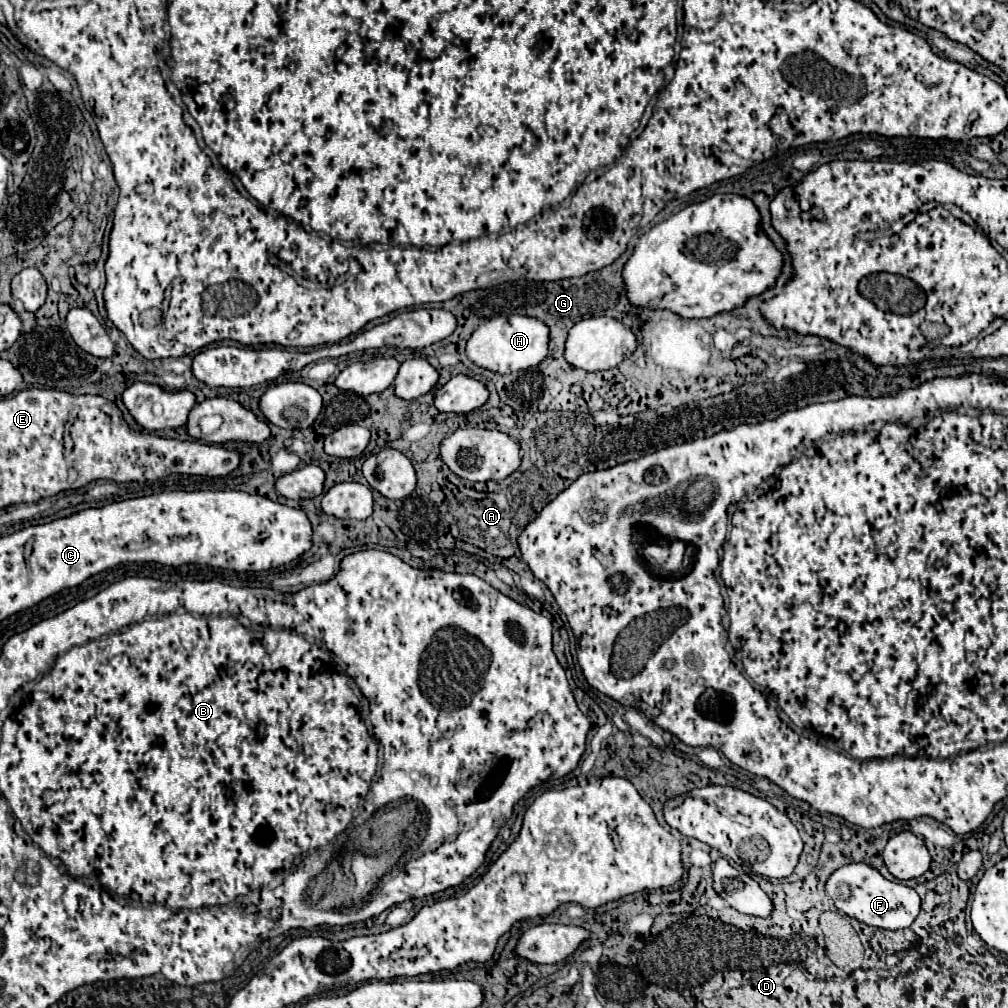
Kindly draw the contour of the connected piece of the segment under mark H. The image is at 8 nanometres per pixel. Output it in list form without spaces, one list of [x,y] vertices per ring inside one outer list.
[[[496,316],[484,324],[480,324],[474,334],[468,340],[466,354],[468,358],[488,370],[494,370],[498,374],[508,374],[516,370],[526,370],[532,366],[538,366],[546,354],[548,354],[548,342],[550,342],[550,330],[544,322],[530,316]]]

